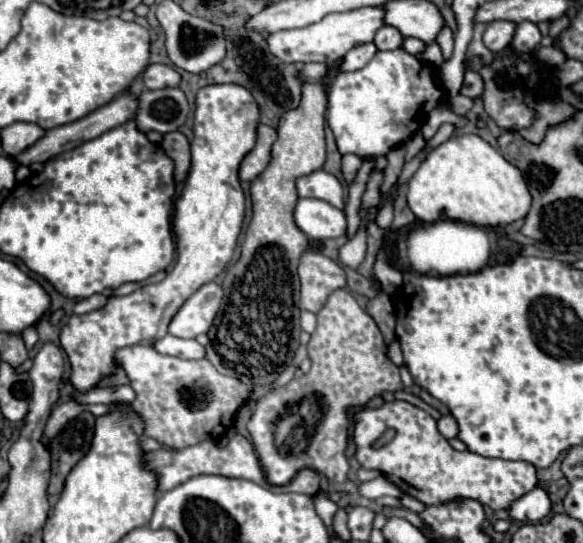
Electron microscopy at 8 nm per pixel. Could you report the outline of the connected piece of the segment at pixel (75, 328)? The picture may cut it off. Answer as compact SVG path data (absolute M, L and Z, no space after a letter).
M207 85L205 89L197 91L195 125L193 125L195 137L191 141L191 171L187 175L185 189L177 201L177 211L173 221L173 231L177 235L177 263L163 281L145 285L143 289L137 289L125 297L109 297L105 307L95 309L87 315L73 315L69 319L69 323L61 329L61 347L65 349L71 361L71 369L73 369L71 381L75 389L79 391L93 389L95 383L101 379L101 375L111 373L115 369L113 353L117 349L129 345L153 345L153 341L165 337L167 325L171 317L177 313L177 309L201 285L213 281L231 261L245 217L245 195L239 181L239 165L245 153L249 153L249 149L253 149L255 145L257 125L259 125L257 103L253 101L253 95L247 89L241 89L241 85Z

